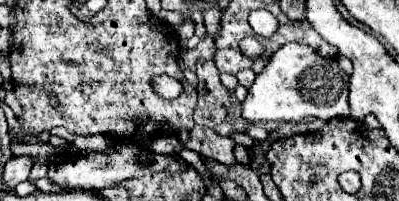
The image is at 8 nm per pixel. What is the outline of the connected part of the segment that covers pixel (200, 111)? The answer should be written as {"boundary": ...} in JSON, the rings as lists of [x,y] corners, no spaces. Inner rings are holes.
{"boundary":[[[213,60],[197,62],[197,92],[199,92],[199,100],[193,112],[195,124],[207,128],[219,126],[229,112],[231,94],[219,82],[219,72]]]}

